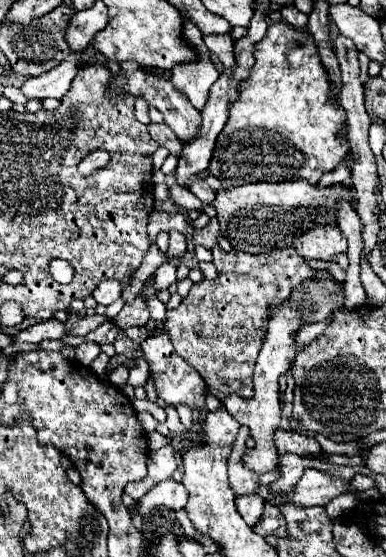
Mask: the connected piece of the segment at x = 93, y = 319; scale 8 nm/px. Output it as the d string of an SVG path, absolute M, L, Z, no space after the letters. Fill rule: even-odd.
M70 313L66 327L70 329L72 335L86 335L90 331L94 331L98 325L102 325L106 321L106 315L78 315L78 313Z

